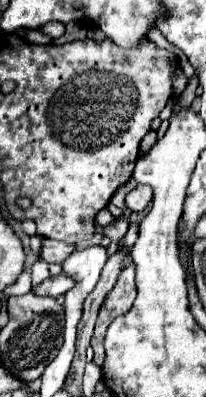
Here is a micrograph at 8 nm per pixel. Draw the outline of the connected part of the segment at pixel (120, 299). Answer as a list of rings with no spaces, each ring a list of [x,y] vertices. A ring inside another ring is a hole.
[[[133,264],[129,268],[125,268],[121,272],[121,278],[117,278],[117,284],[113,286],[113,290],[107,294],[101,310],[99,310],[99,318],[97,318],[97,324],[95,324],[95,334],[91,338],[91,346],[93,346],[93,362],[97,366],[101,366],[101,362],[105,360],[105,352],[103,352],[103,338],[105,338],[105,332],[109,328],[109,324],[131,310],[133,306],[133,300],[135,300],[135,268]]]

